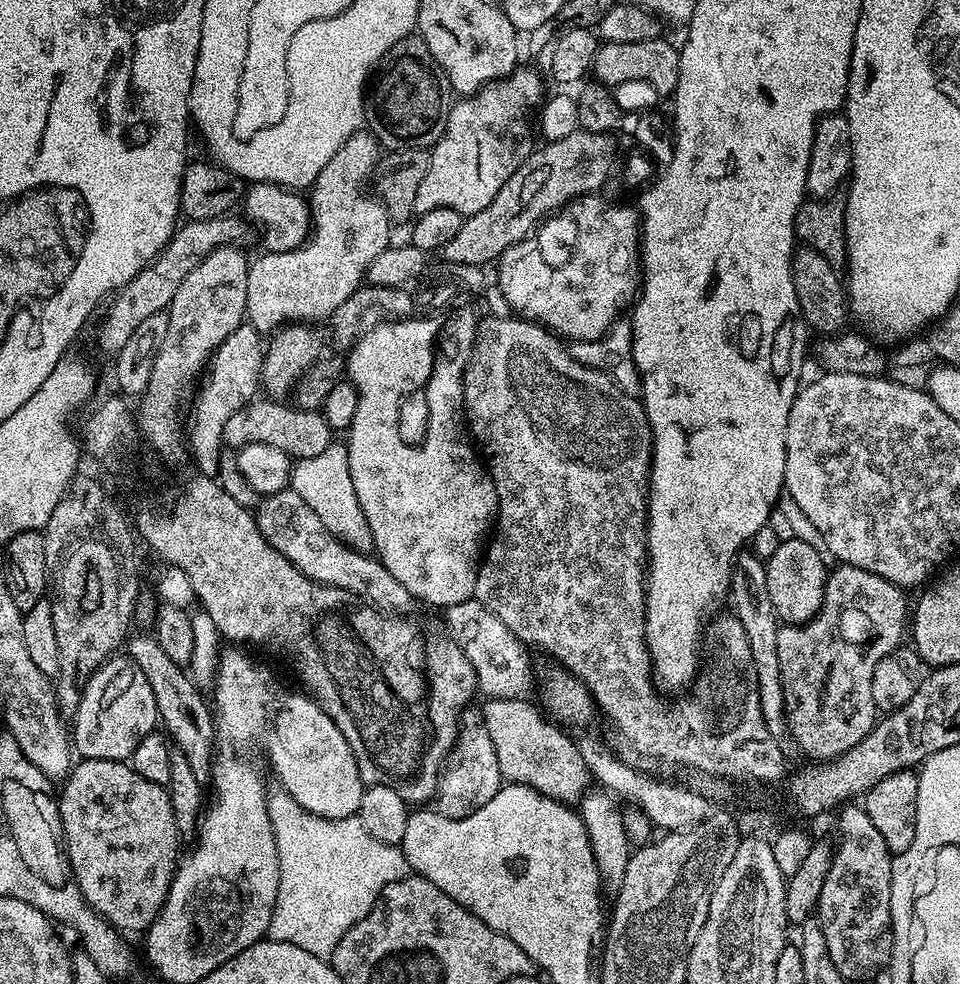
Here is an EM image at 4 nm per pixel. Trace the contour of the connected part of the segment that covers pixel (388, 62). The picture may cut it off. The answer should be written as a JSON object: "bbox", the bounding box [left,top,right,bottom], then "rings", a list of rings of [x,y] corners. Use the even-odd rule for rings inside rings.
{"bbox":[364,34,454,149],"rings":[[[419,34],[402,38],[380,59],[366,88],[364,119],[367,131],[385,149],[431,149],[444,132],[454,103],[447,74],[436,64]]]}

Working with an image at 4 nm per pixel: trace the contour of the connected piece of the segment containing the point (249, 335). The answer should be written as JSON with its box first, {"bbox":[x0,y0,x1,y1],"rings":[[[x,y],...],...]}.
{"bbox":[186,322,265,477],"rings":[[[245,322],[234,330],[234,334],[230,334],[230,338],[226,338],[226,342],[222,342],[222,346],[216,348],[208,361],[208,367],[191,397],[192,413],[186,416],[186,448],[190,456],[192,452],[195,471],[199,475],[217,477],[220,449],[225,447],[226,421],[237,410],[242,410],[242,406],[257,399],[261,391],[260,375],[265,347],[265,337],[257,332],[254,325]]]}

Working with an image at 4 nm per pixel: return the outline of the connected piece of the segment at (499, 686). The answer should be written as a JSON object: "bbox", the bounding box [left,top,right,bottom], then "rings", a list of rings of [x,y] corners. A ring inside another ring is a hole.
{"bbox":[446,598,534,699],"rings":[[[474,598],[466,602],[458,602],[446,610],[448,616],[448,628],[452,639],[458,642],[458,646],[470,658],[470,666],[476,671],[476,687],[484,696],[496,699],[525,699],[534,688],[534,668],[532,672],[532,660],[528,657],[529,649],[513,634],[482,602]]]}

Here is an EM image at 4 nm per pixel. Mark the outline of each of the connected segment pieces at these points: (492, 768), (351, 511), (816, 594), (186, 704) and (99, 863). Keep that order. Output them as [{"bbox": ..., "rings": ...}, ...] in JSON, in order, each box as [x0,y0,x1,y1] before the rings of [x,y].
[{"bbox":[434,706,502,818],"rings":[[[469,706],[460,718],[460,731],[456,738],[456,747],[450,753],[446,767],[441,771],[440,783],[434,797],[435,811],[446,818],[466,818],[474,810],[482,810],[494,794],[502,787],[502,777],[498,766],[498,757],[494,745],[484,724],[483,711]]]},{"bbox":[290,443,374,553],"rings":[[[343,443],[329,444],[322,454],[314,454],[314,458],[302,458],[292,465],[290,486],[318,518],[322,518],[322,526],[334,534],[349,548],[356,552],[371,553],[374,549],[374,538],[370,534],[370,526],[366,522],[366,514],[362,514],[362,506],[358,506],[358,494],[354,494],[354,482],[350,479],[348,466],[348,449]]]},{"bbox":[766,538,830,624],"rings":[[[795,538],[787,539],[780,545],[777,543],[771,549],[772,557],[767,557],[766,590],[770,594],[777,621],[784,624],[805,624],[816,617],[822,606],[830,568],[818,550],[814,550],[814,546],[806,546],[806,542]]]},{"bbox":[126,635,216,785],"rings":[[[129,635],[126,641],[126,652],[142,670],[142,674],[146,674],[146,682],[150,682],[150,690],[154,690],[156,715],[163,731],[170,737],[175,751],[186,754],[186,762],[190,762],[190,767],[194,770],[194,778],[200,784],[207,785],[212,779],[212,765],[216,751],[216,722],[209,701],[207,704],[203,694],[200,693],[203,691],[182,665],[173,662],[166,654],[166,650],[158,646],[155,635]]]},{"bbox":[58,759,182,934],"rings":[[[85,759],[73,763],[72,770],[63,781],[62,787],[64,787],[64,789],[62,789],[61,792],[59,789],[58,792],[60,826],[62,829],[62,843],[68,853],[68,861],[72,867],[72,879],[76,881],[77,886],[82,890],[82,894],[90,907],[92,907],[99,916],[104,917],[113,928],[124,934],[129,934],[128,932],[137,932],[137,934],[143,933],[156,921],[156,915],[160,913],[162,906],[166,902],[166,894],[170,890],[172,876],[178,867],[178,853],[182,848],[181,838],[176,832],[174,810],[170,806],[167,787],[163,784],[150,782],[147,778],[142,778],[142,774],[138,774],[132,769],[131,763],[123,760]]]}]

